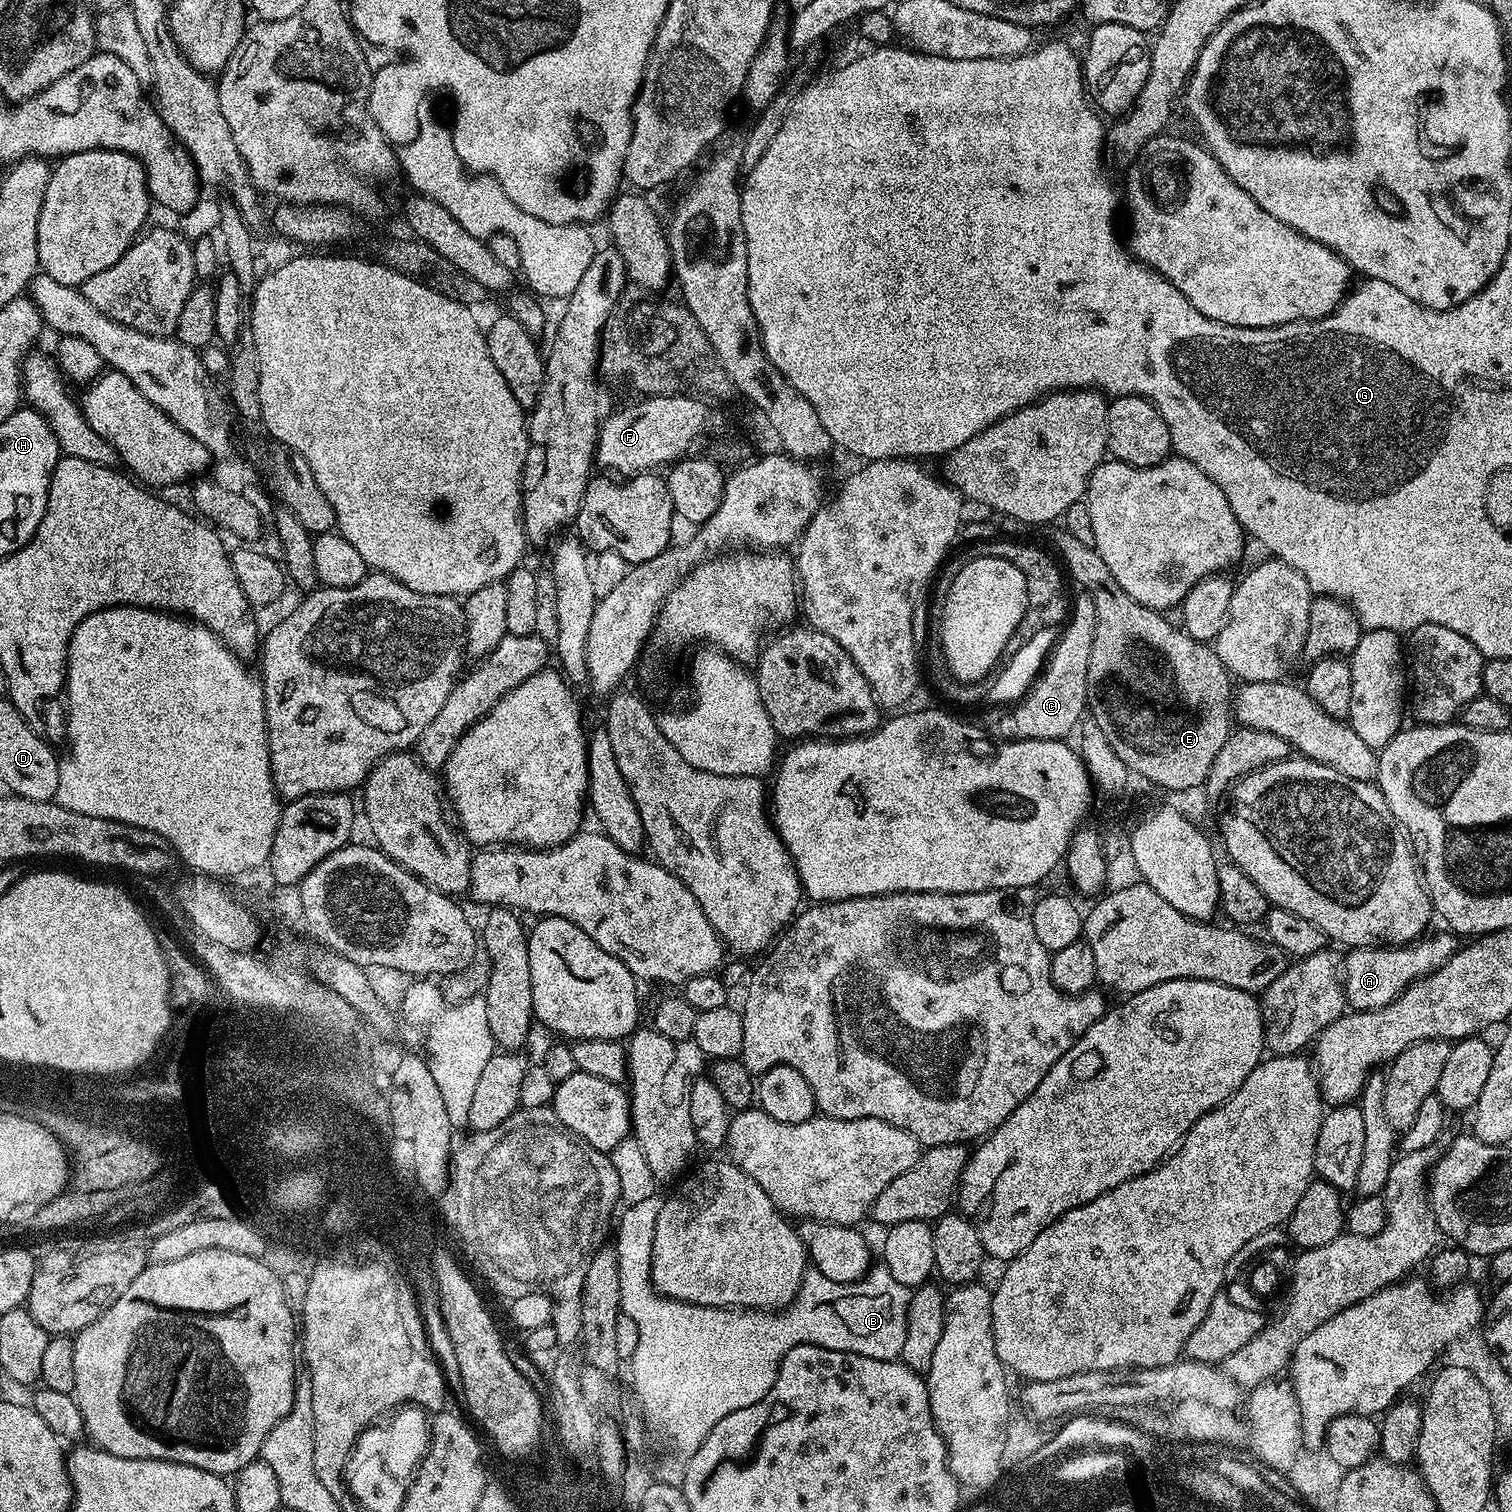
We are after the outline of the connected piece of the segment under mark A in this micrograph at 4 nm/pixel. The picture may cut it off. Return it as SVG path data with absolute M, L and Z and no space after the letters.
M1443 931L1425 934L1410 944L1348 948L1342 956L1342 979L1347 1007L1358 1012L1378 1010L1394 1002L1394 998L1403 994L1414 981L1441 968L1458 951L1457 937L1451 931Z

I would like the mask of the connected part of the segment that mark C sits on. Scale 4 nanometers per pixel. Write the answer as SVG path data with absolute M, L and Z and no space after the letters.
M1086 594L1070 604L1070 615L1056 637L1056 644L1048 653L1047 660L1033 681L1031 688L1007 710L1000 710L989 722L987 731L997 741L1002 740L1064 740L1077 731L1078 725L1085 719L1088 706L1088 671L1090 670L1090 646L1094 646L1096 637L1096 615L1094 614L1094 598Z

